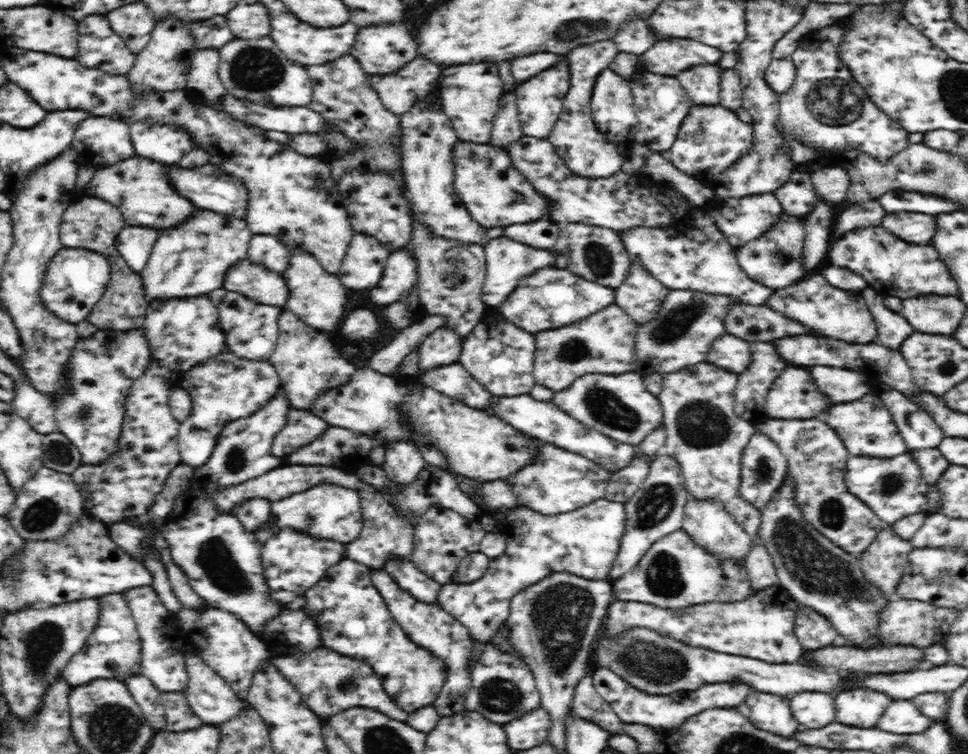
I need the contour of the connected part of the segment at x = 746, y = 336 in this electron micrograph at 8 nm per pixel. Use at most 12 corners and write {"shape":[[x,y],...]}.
{"shape":[[734,303],[726,333],[749,343],[815,334],[768,305]]}

